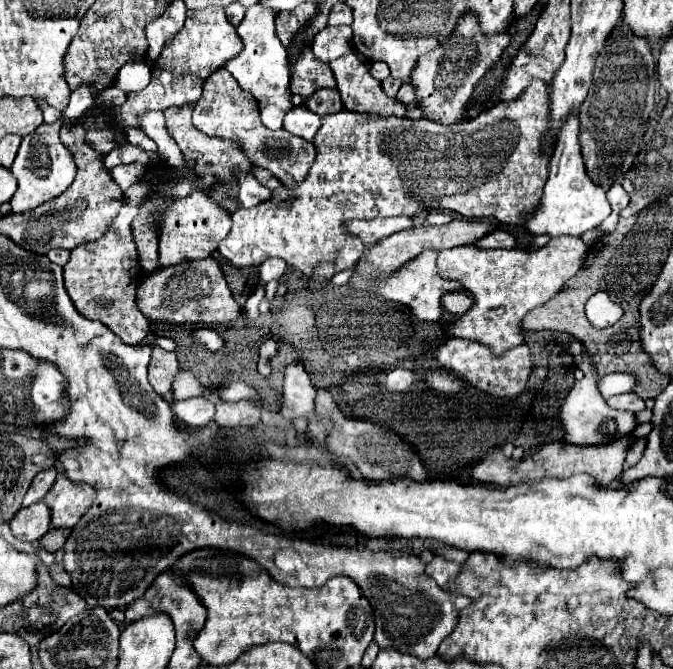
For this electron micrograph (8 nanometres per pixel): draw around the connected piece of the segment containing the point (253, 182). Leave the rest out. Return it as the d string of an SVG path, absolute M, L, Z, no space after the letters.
M234 171L234 177L236 177L236 183L238 183L238 189L240 189L240 193L238 193L238 201L240 201L240 205L242 207L254 207L254 205L258 205L260 201L264 201L264 199L268 199L270 197L270 189L266 189L266 187L262 187L260 183L258 183L258 179L250 173L250 171Z

